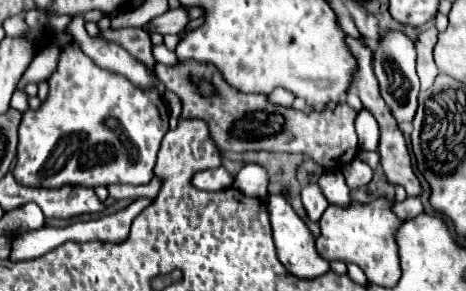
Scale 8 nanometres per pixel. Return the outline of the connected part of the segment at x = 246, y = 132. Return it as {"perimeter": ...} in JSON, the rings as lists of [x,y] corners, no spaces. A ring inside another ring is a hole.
{"perimeter":[[[179,60],[175,66],[157,64],[157,76],[167,84],[167,90],[177,94],[183,104],[181,116],[199,116],[207,120],[211,136],[219,144],[221,152],[245,152],[245,150],[267,150],[267,152],[303,152],[309,154],[317,164],[327,170],[341,170],[345,164],[353,162],[359,154],[357,134],[353,128],[357,112],[347,104],[339,102],[335,106],[325,106],[323,110],[313,110],[309,114],[285,108],[269,102],[267,94],[243,94],[225,82],[221,72],[211,62]],[[191,76],[207,78],[215,84],[217,94],[205,98],[197,94]]]}

